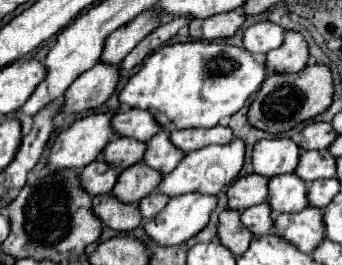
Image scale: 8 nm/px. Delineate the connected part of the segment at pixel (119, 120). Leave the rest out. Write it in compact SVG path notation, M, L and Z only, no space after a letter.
M128 108L118 112L112 118L112 128L120 136L130 136L142 142L148 142L154 134L162 130L158 120L152 116L152 112L140 110L140 108Z

